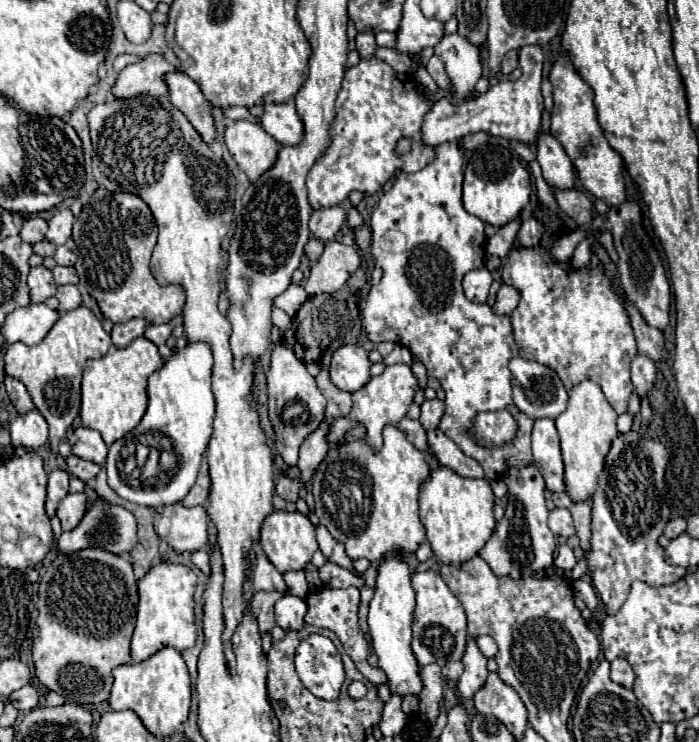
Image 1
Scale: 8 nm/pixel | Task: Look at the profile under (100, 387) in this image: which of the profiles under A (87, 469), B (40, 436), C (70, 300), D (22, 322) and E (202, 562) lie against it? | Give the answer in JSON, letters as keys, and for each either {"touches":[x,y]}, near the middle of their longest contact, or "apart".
{"A":"apart","B":"apart","C":"apart","D":"apart","E":"apart"}

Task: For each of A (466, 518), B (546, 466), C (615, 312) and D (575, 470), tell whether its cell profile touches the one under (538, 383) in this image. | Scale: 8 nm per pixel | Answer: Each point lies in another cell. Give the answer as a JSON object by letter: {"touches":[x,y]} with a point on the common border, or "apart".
{"A":"apart","B":{"touches":[544,417]},"C":{"touches":[546,366]},"D":{"touches":[566,406]}}

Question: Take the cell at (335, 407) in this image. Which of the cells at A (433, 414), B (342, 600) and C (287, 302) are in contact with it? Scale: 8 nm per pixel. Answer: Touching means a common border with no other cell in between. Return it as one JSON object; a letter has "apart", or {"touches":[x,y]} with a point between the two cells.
{"A":"apart","B":"apart","C":"apart"}

